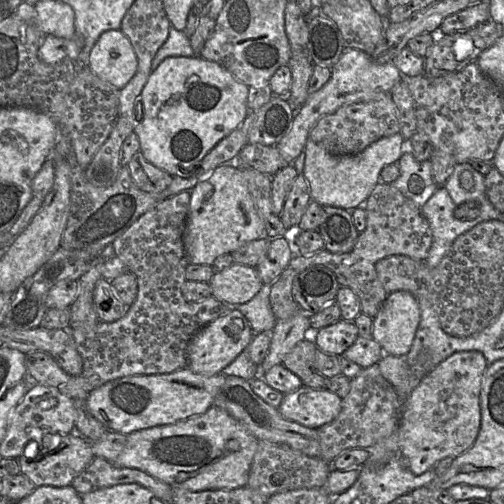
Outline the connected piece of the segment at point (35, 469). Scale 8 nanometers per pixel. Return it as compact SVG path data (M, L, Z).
M77 432L69 434L47 433L35 440L38 443L38 454L34 458L24 453L18 458L21 473L35 485L66 487L93 461L95 455L91 442Z

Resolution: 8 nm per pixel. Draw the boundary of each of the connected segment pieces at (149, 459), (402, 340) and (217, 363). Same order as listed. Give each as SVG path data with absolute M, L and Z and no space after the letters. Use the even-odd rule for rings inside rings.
M211 406L205 413L131 432L126 446L112 462L136 468L171 485L193 492L231 490L247 486L259 440L222 408Z
M408 291L392 292L373 318L372 338L380 344L384 354L406 357L419 322L417 298Z
M231 308L225 315L199 330L188 346L188 368L203 376L214 376L231 364L251 342L253 332L247 318L237 309Z

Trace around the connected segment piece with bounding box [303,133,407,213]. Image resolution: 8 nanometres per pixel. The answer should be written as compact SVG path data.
M400 133L383 137L353 155L337 155L326 151L308 137L305 144L303 176L310 188L311 200L322 206L352 210L361 206L380 181L380 172L386 165L397 163L401 153L407 148L407 141Z

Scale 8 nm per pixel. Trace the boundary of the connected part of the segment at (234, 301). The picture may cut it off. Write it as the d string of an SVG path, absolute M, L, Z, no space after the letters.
M236 262L215 272L208 283L212 296L230 307L250 301L263 285L256 268Z

